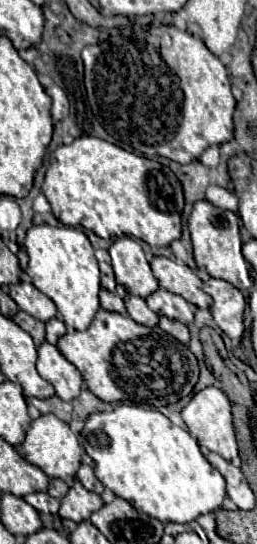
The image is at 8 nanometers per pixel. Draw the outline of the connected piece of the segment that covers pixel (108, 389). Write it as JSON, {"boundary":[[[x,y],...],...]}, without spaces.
{"boundary":[[[105,309],[97,311],[89,329],[63,335],[57,347],[81,371],[87,389],[109,403],[127,401],[161,409],[191,395],[199,377],[197,359],[187,345],[159,327],[145,327],[127,315]]]}

